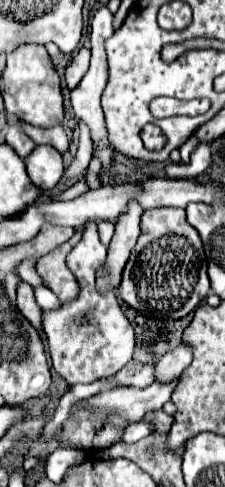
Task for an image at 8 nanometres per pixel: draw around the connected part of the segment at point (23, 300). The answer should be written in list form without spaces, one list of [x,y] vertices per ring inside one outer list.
[[[21,282],[17,286],[17,308],[37,330],[41,330],[41,308],[35,302],[33,288],[27,282]]]

